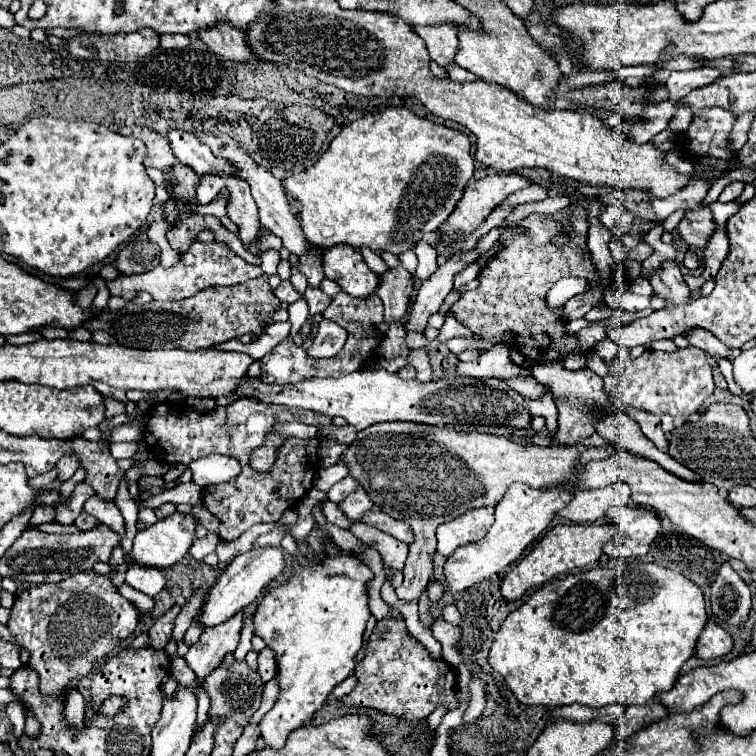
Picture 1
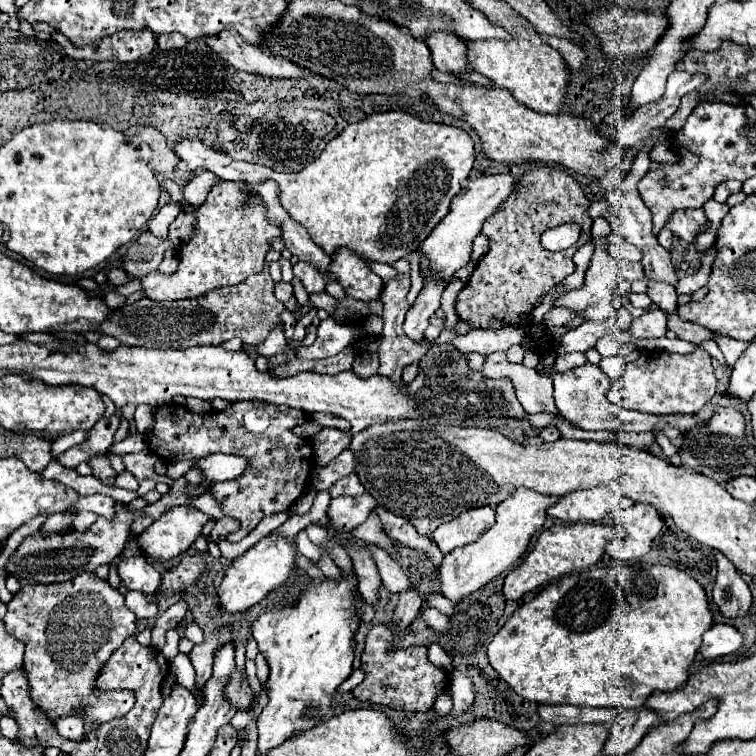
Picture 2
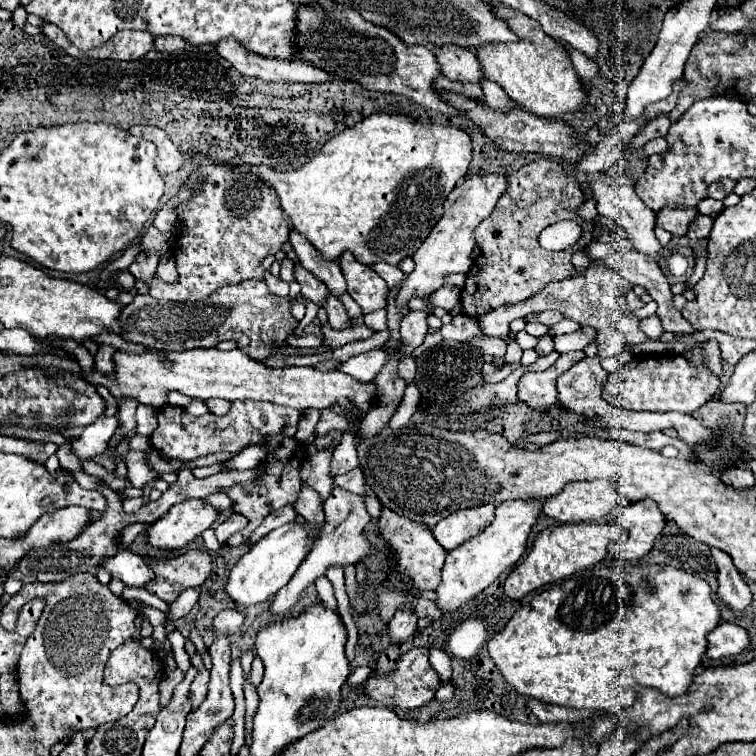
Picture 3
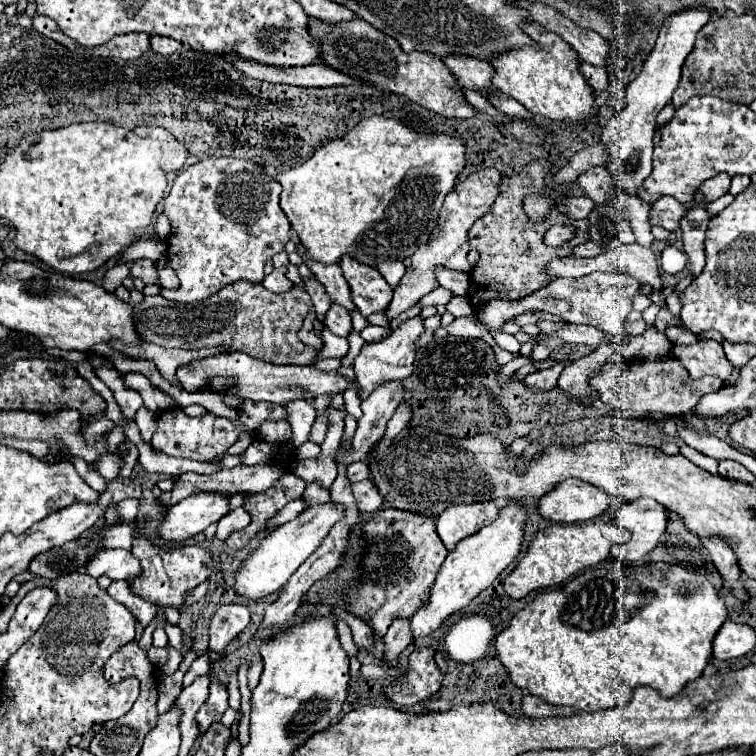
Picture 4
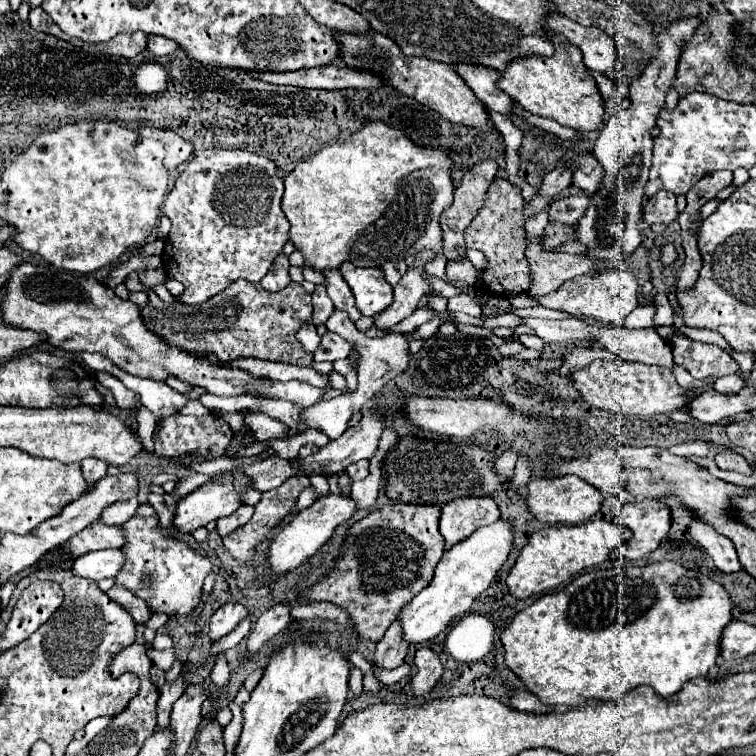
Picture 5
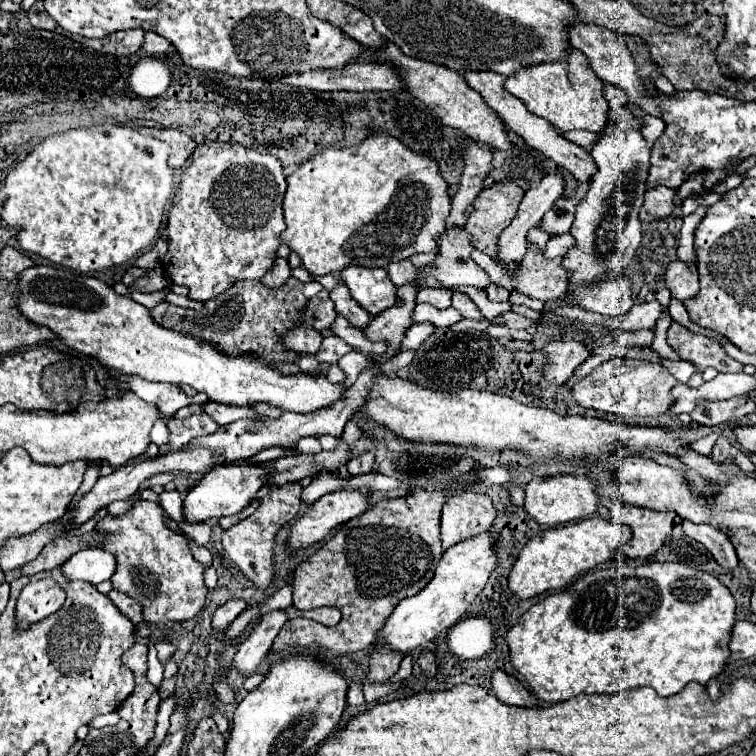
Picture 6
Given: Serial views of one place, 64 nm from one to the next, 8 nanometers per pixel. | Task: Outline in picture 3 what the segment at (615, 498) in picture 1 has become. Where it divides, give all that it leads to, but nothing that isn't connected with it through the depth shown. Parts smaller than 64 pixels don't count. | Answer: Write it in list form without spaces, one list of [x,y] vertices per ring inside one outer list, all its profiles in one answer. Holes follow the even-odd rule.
[[[568,482],[564,490],[550,496],[542,512],[560,522],[594,522],[606,516],[620,494],[604,482]]]

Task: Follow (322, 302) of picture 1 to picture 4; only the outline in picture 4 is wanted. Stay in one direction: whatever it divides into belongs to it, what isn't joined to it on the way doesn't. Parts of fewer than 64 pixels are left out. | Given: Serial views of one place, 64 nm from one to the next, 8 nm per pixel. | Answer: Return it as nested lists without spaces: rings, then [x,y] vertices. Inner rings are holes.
[[[332,304],[332,308],[328,310],[328,320],[324,320],[324,324],[328,322],[328,330],[330,332],[336,332],[338,336],[350,336],[352,332],[352,320],[350,320],[350,314],[344,306],[338,306],[338,304]]]

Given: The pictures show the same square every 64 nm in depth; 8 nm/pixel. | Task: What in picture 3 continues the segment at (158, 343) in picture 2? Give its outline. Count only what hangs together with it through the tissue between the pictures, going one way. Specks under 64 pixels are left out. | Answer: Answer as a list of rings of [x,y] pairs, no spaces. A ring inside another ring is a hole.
[[[244,280],[238,284],[224,286],[216,290],[208,300],[198,302],[168,302],[156,300],[152,296],[136,296],[132,304],[124,306],[120,316],[124,320],[124,340],[138,342],[144,346],[168,350],[168,352],[184,352],[192,348],[214,348],[222,340],[234,340],[242,352],[252,356],[254,360],[266,360],[278,354],[278,348],[292,348],[288,338],[294,336],[298,328],[298,320],[292,316],[292,298],[290,296],[274,296],[264,280]]]

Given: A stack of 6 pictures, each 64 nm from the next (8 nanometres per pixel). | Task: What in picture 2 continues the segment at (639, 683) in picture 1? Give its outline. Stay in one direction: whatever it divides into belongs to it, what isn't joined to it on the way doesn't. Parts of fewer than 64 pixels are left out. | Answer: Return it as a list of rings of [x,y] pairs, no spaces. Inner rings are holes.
[[[660,564],[646,566],[646,568],[642,568],[642,566],[620,566],[620,568],[592,568],[592,570],[574,572],[570,576],[564,576],[562,580],[552,582],[546,588],[542,588],[538,592],[538,596],[532,602],[522,604],[510,616],[510,620],[500,628],[500,632],[492,638],[492,642],[488,644],[488,660],[490,660],[492,668],[508,682],[508,686],[518,696],[522,696],[530,702],[616,708],[616,710],[622,712],[622,710],[644,706],[644,700],[656,690],[674,692],[674,690],[684,688],[684,684],[688,682],[688,676],[690,676],[690,666],[696,660],[698,652],[704,660],[712,660],[712,658],[720,658],[720,656],[726,656],[726,654],[734,654],[742,646],[742,642],[744,642],[744,636],[738,628],[734,628],[730,624],[714,624],[714,612],[710,610],[710,604],[708,604],[708,598],[706,598],[706,592],[704,592],[702,584],[698,580],[694,580],[692,576],[688,576],[686,572],[682,572],[674,566],[660,566]]]

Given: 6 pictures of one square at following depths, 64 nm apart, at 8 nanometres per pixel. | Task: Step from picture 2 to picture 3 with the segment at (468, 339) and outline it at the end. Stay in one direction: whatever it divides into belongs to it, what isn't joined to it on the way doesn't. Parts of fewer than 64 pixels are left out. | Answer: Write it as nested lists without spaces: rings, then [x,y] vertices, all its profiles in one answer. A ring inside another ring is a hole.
[[[474,338],[470,340],[472,346],[480,346],[480,350],[484,350],[484,354],[490,354],[490,356],[500,356],[504,358],[506,354],[506,342],[500,340],[500,338]]]

